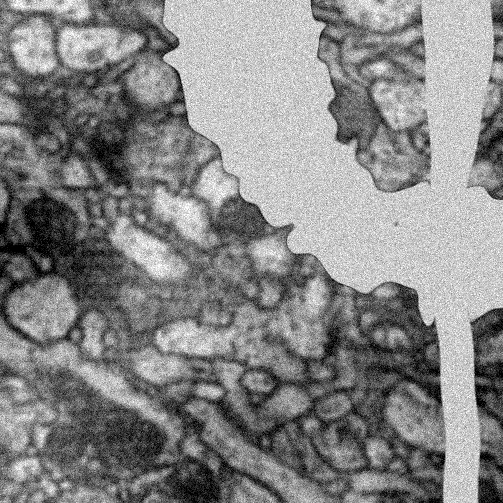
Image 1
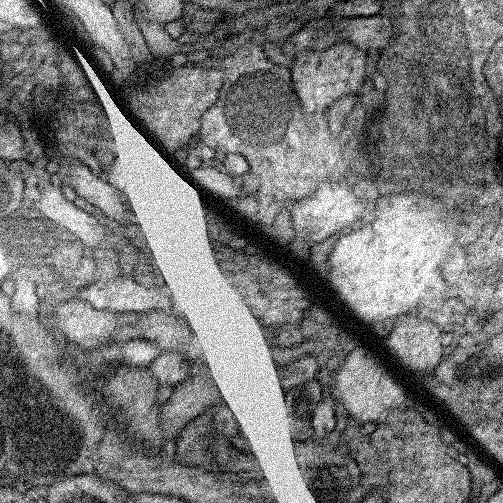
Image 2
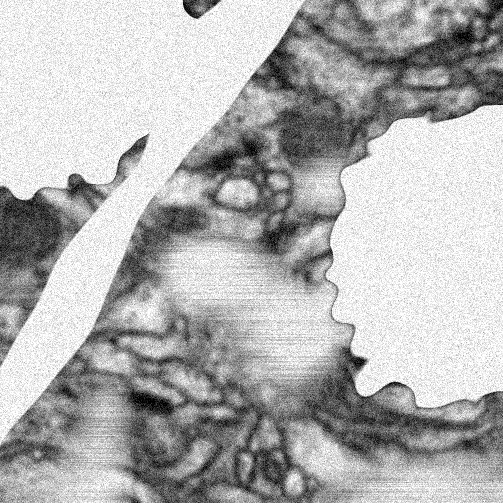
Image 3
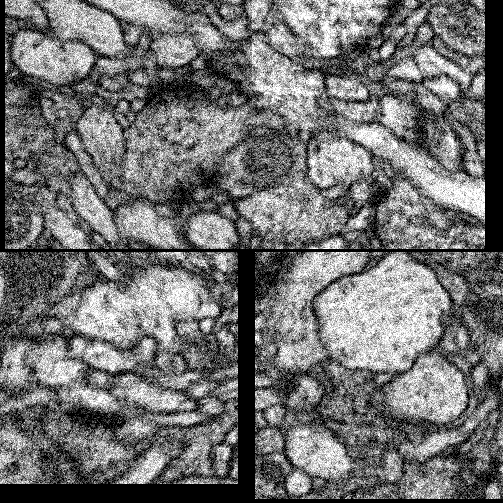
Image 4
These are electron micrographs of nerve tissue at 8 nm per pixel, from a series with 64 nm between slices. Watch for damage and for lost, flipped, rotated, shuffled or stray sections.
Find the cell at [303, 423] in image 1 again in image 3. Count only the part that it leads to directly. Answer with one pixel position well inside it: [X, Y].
[245, 462]

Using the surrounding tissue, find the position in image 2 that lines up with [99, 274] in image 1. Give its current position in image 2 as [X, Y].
[32, 236]

